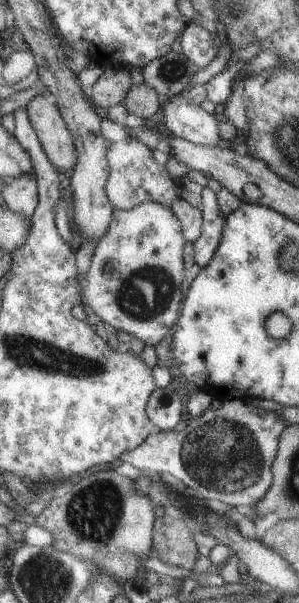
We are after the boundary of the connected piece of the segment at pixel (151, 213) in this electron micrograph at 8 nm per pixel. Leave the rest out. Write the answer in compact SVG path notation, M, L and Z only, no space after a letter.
M145 202L129 211L115 209L112 213L112 222L106 236L99 242L99 244L97 244L95 252L93 252L91 268L89 268L83 286L78 293L78 300L83 305L91 307L93 312L96 315L99 315L101 321L111 325L117 332L125 332L126 334L132 335L134 338L140 339L141 342L143 342L143 345L156 348L159 342L162 342L165 338L169 338L169 331L179 319L180 304L184 298L181 293L181 283L184 278L184 272L187 270L184 266L183 259L183 248L186 243L181 222L176 218L171 209L167 209L157 202Z

